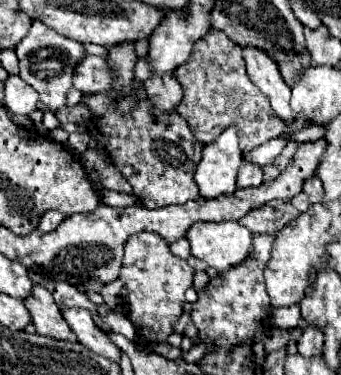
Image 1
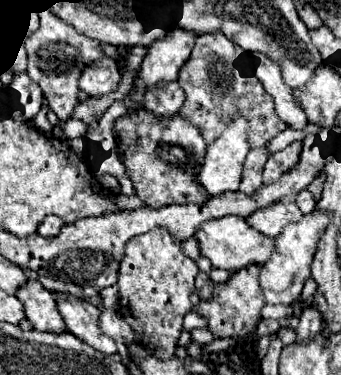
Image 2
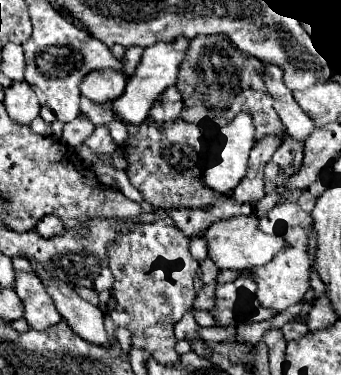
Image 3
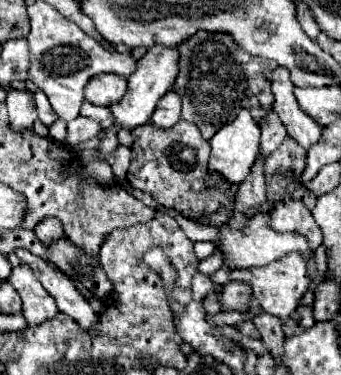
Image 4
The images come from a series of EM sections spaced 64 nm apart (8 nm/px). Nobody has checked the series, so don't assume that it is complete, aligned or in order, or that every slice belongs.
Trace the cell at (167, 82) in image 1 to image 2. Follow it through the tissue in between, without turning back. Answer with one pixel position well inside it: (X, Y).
(166, 100)

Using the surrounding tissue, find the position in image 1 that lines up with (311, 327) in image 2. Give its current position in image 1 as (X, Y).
(317, 330)

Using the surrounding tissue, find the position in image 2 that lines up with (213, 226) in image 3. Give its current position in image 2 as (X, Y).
(213, 225)

